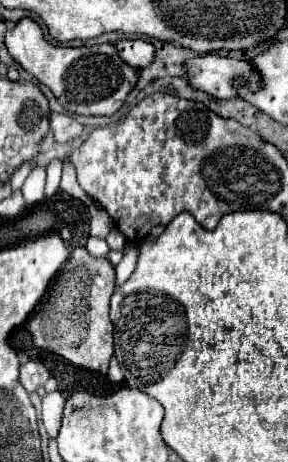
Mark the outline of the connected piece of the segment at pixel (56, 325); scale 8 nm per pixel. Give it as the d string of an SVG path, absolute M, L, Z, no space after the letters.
M73 248L67 264L61 268L47 302L41 310L29 320L29 332L33 334L33 342L39 348L55 352L67 358L71 364L87 370L95 370L107 374L109 358L113 356L113 324L109 320L109 298L115 290L115 270L107 258L95 258L85 248Z

